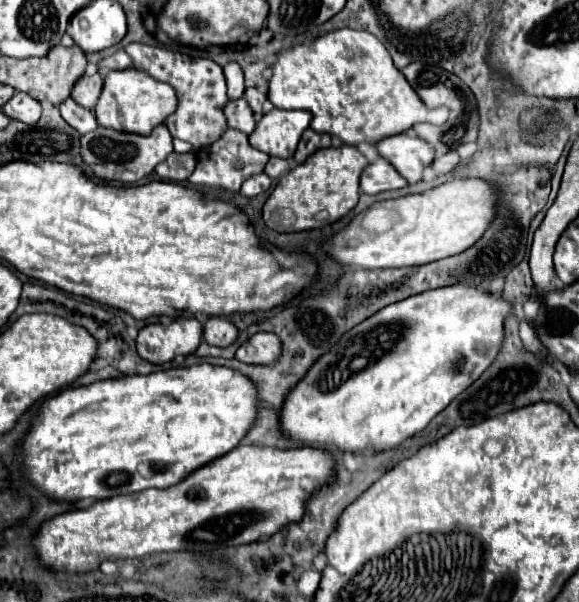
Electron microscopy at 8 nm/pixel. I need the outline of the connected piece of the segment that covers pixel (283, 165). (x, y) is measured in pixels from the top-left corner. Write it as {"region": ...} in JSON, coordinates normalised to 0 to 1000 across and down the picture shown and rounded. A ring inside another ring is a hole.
{"region":[[[466,261],[456,287],[466,294],[466,297],[484,297],[494,284],[501,281],[501,271],[494,264],[480,264],[480,261]]]}

